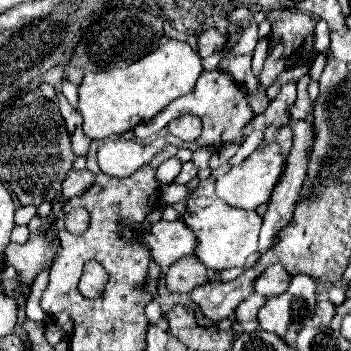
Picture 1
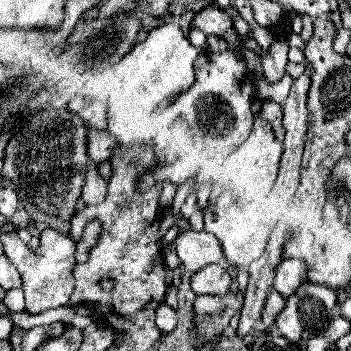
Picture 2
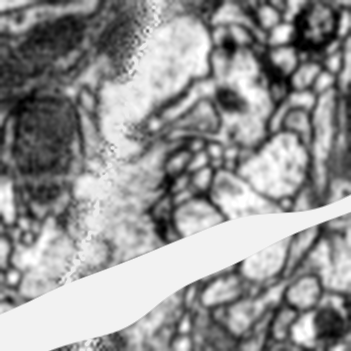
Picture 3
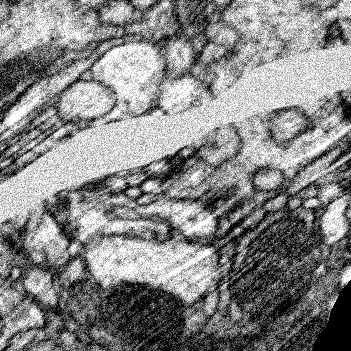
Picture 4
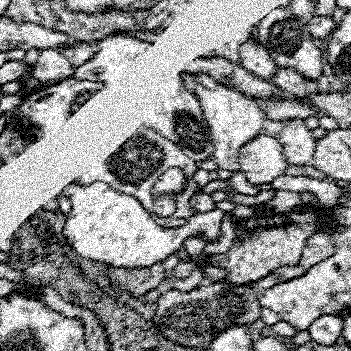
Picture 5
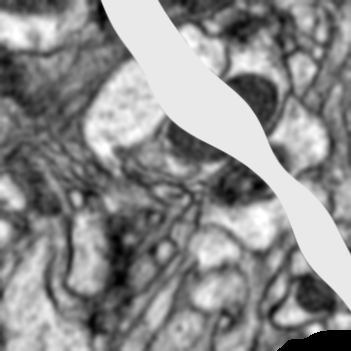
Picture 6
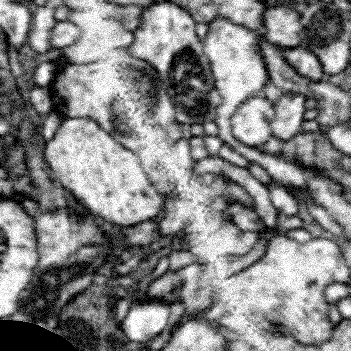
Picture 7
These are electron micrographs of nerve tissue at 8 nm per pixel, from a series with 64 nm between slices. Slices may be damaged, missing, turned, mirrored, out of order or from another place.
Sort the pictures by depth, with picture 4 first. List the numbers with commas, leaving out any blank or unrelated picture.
4, 1, 3, 2, 5, 6, 7

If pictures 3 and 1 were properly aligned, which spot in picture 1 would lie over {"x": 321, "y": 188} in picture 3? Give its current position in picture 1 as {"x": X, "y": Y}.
{"x": 304, "y": 186}

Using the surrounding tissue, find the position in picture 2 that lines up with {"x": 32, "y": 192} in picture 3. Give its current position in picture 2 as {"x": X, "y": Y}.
{"x": 33, "y": 203}

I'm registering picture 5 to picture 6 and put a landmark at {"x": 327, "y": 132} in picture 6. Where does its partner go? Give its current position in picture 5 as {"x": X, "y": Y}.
{"x": 108, "y": 35}

